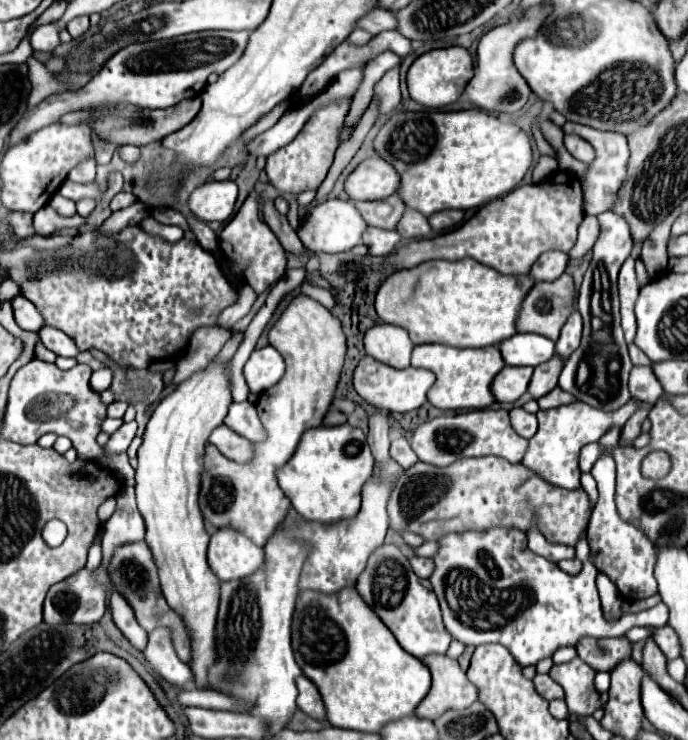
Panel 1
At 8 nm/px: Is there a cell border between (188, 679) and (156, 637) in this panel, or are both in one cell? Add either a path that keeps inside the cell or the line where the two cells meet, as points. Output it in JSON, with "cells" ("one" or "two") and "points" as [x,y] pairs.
{"cells":"one","points":[[172,675]]}

